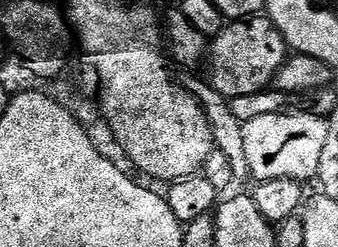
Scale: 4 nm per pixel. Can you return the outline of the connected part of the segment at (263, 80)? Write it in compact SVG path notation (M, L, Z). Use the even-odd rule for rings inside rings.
M244 18L229 23L210 44L212 84L217 94L224 96L220 98L229 101L246 94L258 94L275 81L276 72L283 66L285 59L284 35L273 26L271 19Z

